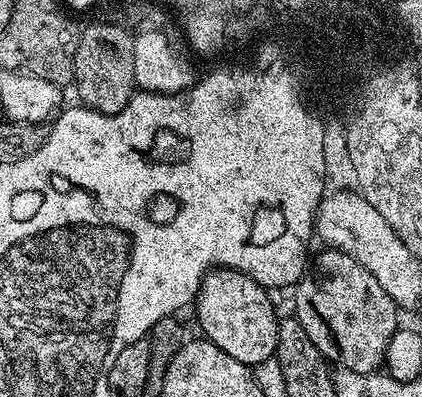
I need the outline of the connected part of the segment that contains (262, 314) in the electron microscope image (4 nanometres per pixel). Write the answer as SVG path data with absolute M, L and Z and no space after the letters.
M219 267L209 272L201 280L197 291L197 323L201 326L200 334L214 343L223 353L256 365L274 358L277 353L277 325L279 314L269 300L270 292L260 287L250 275L233 271L230 267Z

